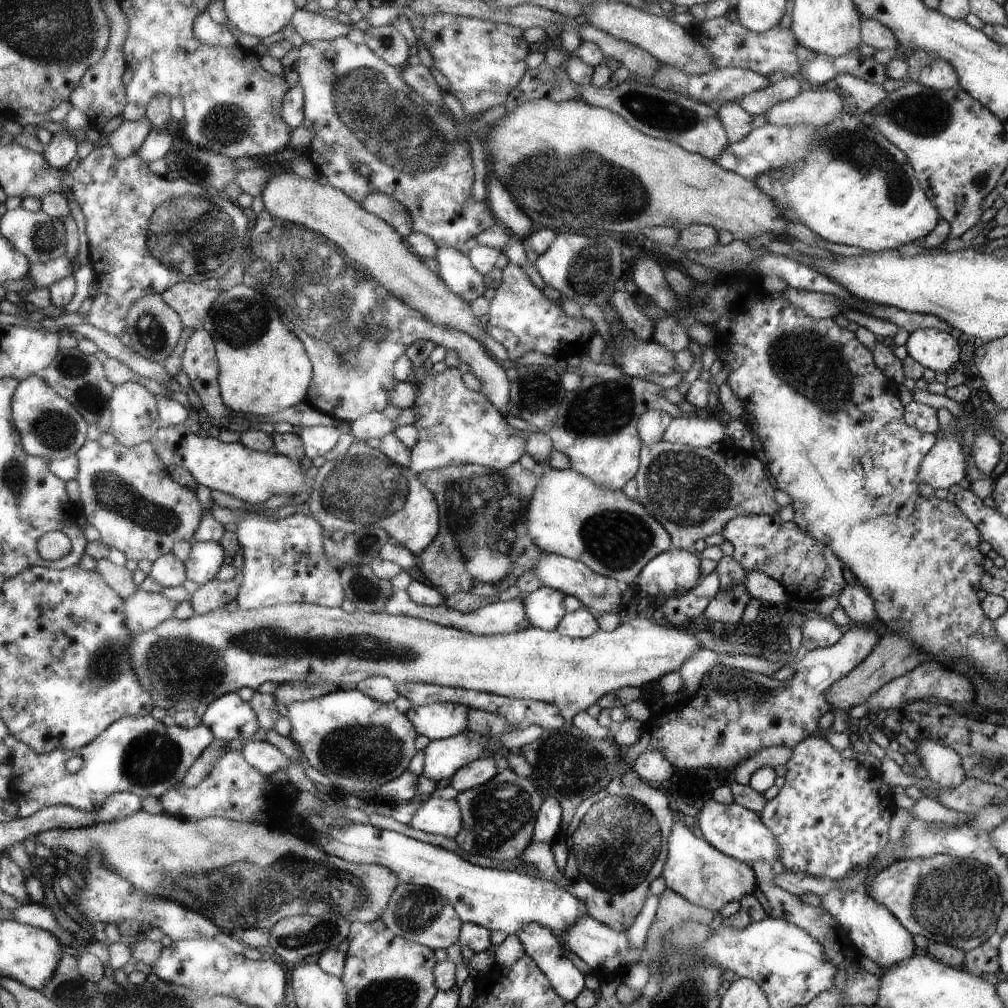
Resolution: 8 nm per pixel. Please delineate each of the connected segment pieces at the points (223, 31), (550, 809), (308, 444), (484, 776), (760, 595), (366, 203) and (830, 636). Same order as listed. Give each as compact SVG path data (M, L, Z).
M207 11L195 17L193 21L193 35L200 42L212 46L223 46L226 48L238 46L237 33L229 29L226 25L214 22Z
M548 797L541 802L537 812L535 825L533 826L533 842L553 843L558 832L562 832L562 809L560 803L554 797Z
M306 426L300 430L300 440L303 442L305 455L313 460L316 456L322 456L332 450L338 442L340 432L331 426Z
M492 757L476 759L464 765L454 773L451 785L458 791L475 789L477 786L486 785L499 774L496 761Z
M748 571L746 573L745 587L751 594L751 598L756 598L762 604L785 604L791 599L779 582L760 571Z
M372 193L360 203L362 208L392 225L398 234L405 238L413 232L414 219L395 198L382 193Z
M817 613L806 614L799 624L804 650L813 651L817 648L831 647L843 635L842 630L832 618L821 618Z

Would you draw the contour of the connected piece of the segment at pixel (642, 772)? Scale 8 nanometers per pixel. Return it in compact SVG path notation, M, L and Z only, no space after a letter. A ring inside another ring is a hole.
M650 749L639 754L632 767L640 779L658 787L662 781L670 780L674 773L673 766L658 749Z

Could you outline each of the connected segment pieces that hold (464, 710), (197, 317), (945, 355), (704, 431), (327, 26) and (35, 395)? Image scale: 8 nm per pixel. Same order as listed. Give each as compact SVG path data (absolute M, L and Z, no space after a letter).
M441 702L414 706L405 713L415 726L416 734L430 741L454 737L467 730L472 708L456 703Z
M184 281L172 285L161 295L165 304L177 312L184 328L198 329L202 327L219 294L218 289L210 290L201 283Z
M920 329L909 333L905 344L907 354L924 368L946 375L946 372L960 360L960 346L957 333L938 329Z
M692 414L674 417L664 431L663 440L707 449L712 444L723 445L724 436L726 436L726 426L714 416Z
M303 9L295 14L292 26L294 32L298 32L306 43L346 37L346 34L354 29L354 24L340 23L332 14L311 13Z
M32 375L19 382L15 390L11 414L16 430L22 438L23 449L29 455L47 459L63 459L74 455L87 441L88 422L79 413L79 409L47 385L38 375Z

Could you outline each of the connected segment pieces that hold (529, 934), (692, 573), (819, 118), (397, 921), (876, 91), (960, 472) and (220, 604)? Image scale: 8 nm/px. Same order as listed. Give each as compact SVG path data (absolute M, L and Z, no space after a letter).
M531 922L524 923L515 934L530 955L544 970L558 992L560 998L574 1002L580 992L584 990L584 975L564 955L558 938L552 934L548 927Z
M686 549L660 553L642 570L636 583L644 596L658 599L668 594L688 592L700 582L700 558Z
M833 89L800 91L797 97L770 107L765 115L767 122L773 125L794 126L802 123L821 127L844 112L842 102L838 92Z
M400 883L395 892L396 898L391 898L387 910L381 916L382 922L385 922L394 934L407 938L413 943L431 947L433 951L437 948L447 949L459 942L463 922L446 896L436 889L412 883Z
M839 74L835 79L841 89L850 92L861 111L874 109L889 96L884 86L878 83L869 83L847 74Z
M946 437L935 442L934 448L923 458L919 481L928 483L935 490L959 484L967 477L966 455L956 437Z
M240 578L225 581L214 579L193 592L188 601L196 615L203 615L210 611L222 609L228 602L235 600L240 585Z

